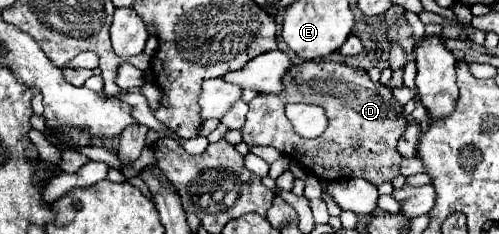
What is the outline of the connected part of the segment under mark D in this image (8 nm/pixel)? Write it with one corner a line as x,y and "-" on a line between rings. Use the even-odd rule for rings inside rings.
310,60
290,68
292,76
286,76
286,94
258,94
250,102
250,112
242,128
244,142
250,146
268,144
282,154
292,156
320,180
332,182
338,178
364,178
374,186
392,182
400,174
400,154
396,142
404,134
408,120
402,116
404,106
394,98
392,90
380,82
372,82
368,72
340,62
-
288,102
316,104
326,110
330,120
322,136
314,140
298,138
290,120
284,116

